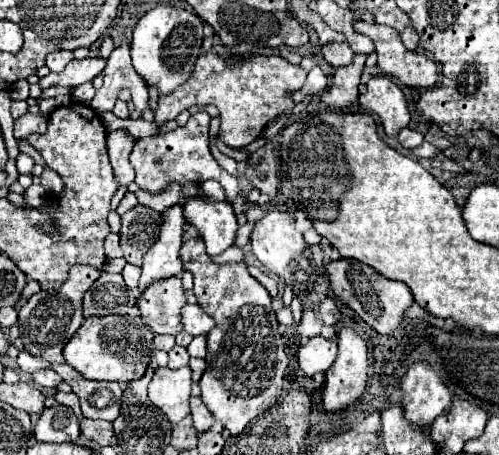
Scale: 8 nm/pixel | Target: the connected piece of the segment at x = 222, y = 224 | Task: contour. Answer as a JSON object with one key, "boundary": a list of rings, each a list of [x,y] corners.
{"boundary":[[[186,197],[182,203],[184,217],[200,231],[208,255],[220,255],[236,237],[236,217],[226,201],[212,201],[208,197]]]}

